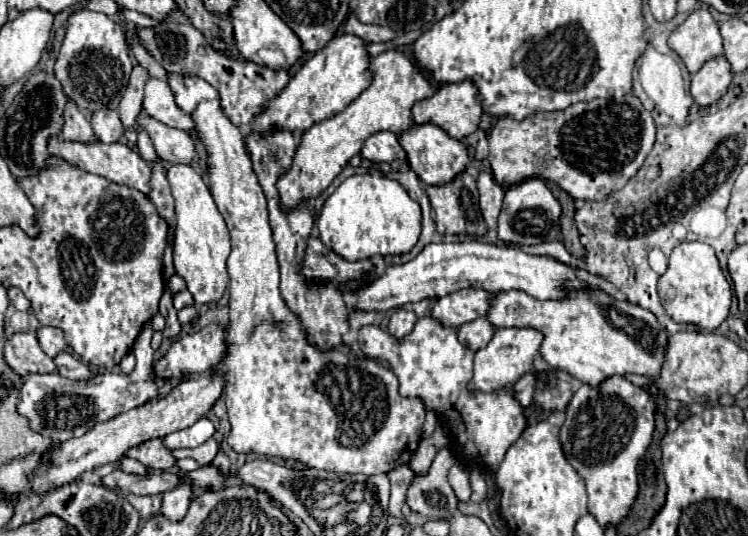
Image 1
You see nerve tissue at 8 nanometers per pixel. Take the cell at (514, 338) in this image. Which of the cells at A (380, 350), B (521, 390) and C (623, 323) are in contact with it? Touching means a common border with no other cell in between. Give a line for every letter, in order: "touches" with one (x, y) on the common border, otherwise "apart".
A: touches (472, 376)
B: touches (519, 377)
C: touches (526, 327)

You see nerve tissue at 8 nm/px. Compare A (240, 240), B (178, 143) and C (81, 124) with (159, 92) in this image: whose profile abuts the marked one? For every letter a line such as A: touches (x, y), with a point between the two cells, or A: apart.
A: touches (182, 110)
B: touches (169, 125)
C: apart

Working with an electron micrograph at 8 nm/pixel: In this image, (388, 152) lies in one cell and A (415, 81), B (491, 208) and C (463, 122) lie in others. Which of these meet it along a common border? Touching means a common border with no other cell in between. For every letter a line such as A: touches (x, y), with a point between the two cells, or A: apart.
A: touches (375, 133)
B: apart
C: apart

